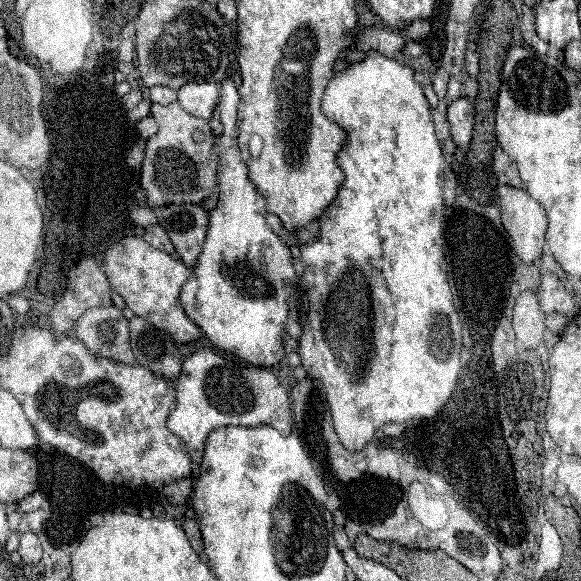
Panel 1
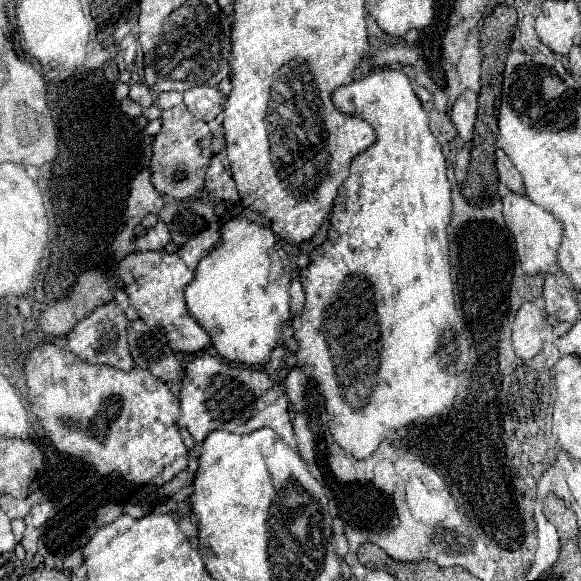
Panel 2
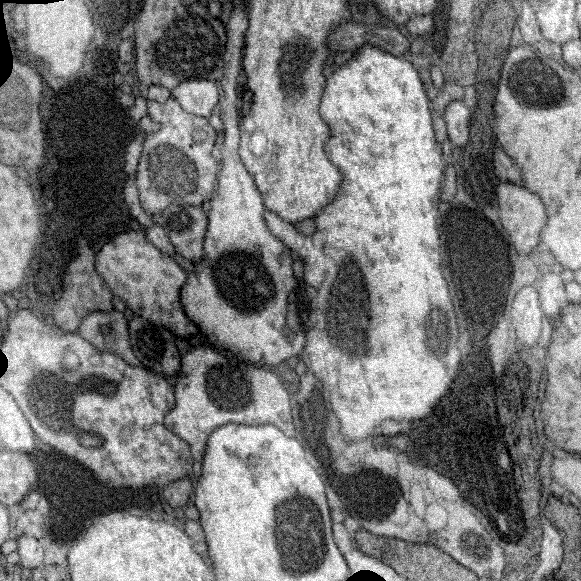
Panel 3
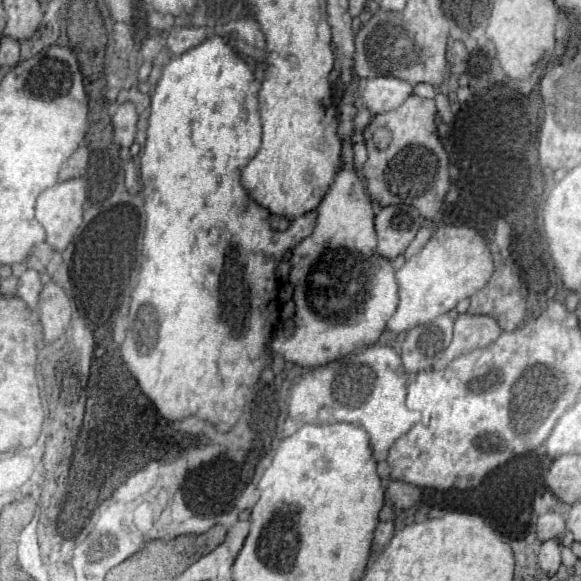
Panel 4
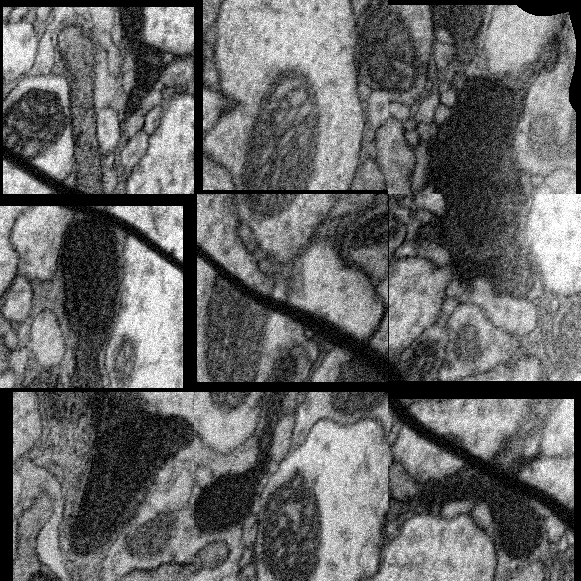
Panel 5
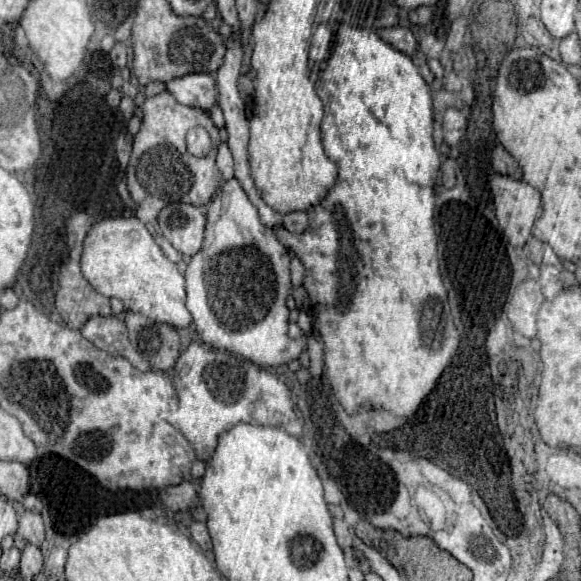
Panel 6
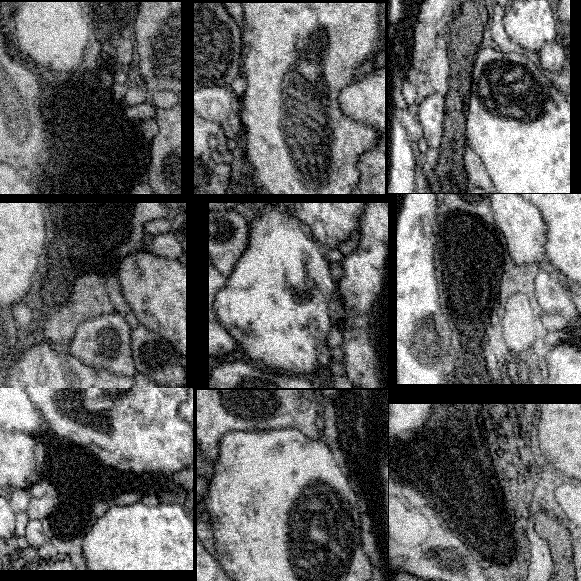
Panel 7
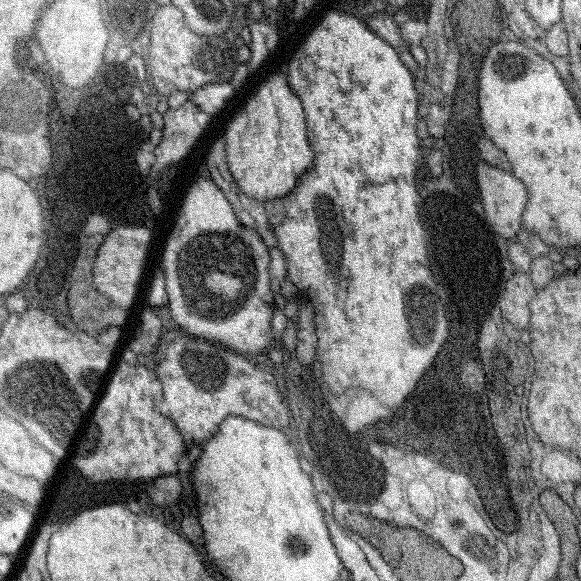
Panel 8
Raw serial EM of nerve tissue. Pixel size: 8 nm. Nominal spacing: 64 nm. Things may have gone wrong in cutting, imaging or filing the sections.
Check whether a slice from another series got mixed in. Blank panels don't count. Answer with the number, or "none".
none

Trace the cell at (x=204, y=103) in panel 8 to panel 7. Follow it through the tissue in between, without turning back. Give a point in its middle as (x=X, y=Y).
(x=213, y=103)

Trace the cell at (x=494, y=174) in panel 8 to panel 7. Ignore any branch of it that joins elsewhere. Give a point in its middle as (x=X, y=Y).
(x=523, y=228)

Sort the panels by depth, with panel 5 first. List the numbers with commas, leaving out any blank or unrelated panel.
5, 2, 7, 1, 3, 4, 6, 8

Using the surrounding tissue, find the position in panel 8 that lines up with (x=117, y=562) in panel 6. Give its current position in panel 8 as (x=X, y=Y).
(x=102, y=554)

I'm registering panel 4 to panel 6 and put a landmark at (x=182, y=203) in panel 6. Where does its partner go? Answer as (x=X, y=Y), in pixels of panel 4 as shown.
(x=398, y=203)

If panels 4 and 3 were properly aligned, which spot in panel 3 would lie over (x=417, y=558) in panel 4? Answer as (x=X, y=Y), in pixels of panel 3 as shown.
(x=163, y=558)

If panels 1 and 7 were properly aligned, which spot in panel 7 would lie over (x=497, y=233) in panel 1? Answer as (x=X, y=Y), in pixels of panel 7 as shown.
(x=487, y=230)

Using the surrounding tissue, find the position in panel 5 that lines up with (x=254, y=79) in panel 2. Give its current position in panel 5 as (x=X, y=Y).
(x=331, y=82)

